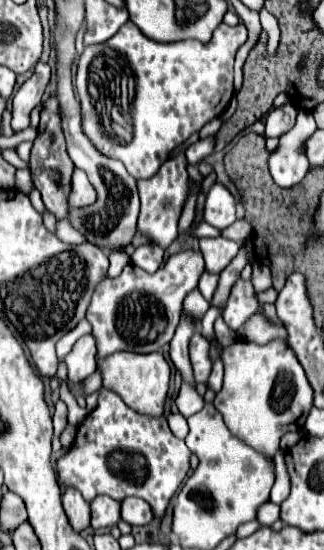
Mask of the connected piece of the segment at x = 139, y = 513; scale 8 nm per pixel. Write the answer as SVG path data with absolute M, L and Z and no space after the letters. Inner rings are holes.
M126 498L122 502L122 518L130 526L144 526L154 520L154 512L142 498Z

